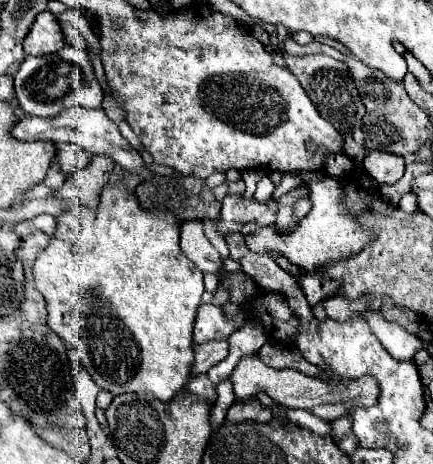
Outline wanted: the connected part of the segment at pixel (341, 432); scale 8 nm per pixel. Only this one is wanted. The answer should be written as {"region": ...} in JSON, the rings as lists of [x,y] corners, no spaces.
{"region":[[[344,416],[338,418],[336,422],[332,422],[332,440],[334,440],[336,444],[340,444],[340,440],[346,438],[346,436],[352,432],[350,428],[352,428],[352,422],[350,422],[348,418],[344,418]]]}

